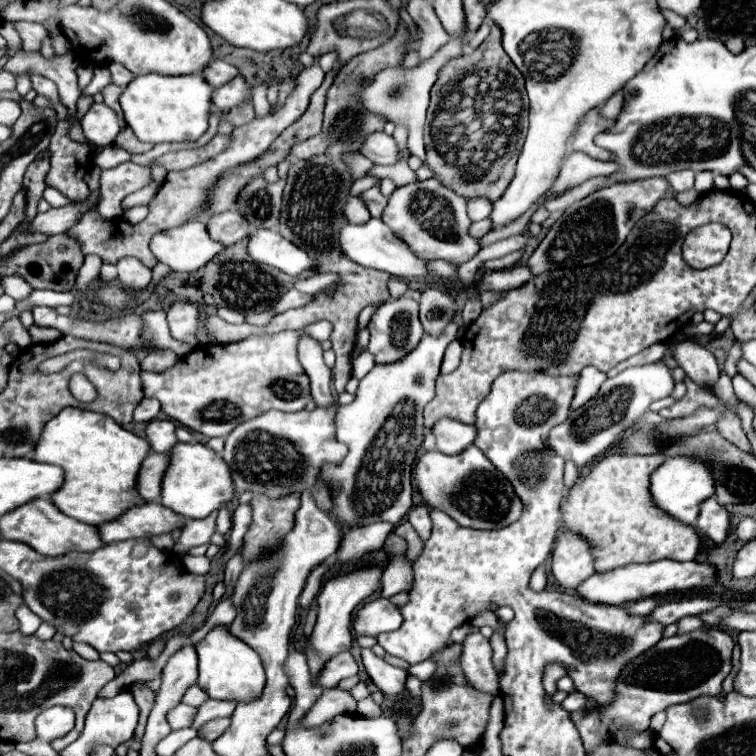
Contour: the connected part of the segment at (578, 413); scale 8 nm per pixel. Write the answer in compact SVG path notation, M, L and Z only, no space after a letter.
M662 362L628 368L618 376L608 378L602 384L600 392L592 400L588 400L588 404L570 410L570 416L562 424L552 428L548 436L548 446L560 458L570 460L578 468L582 468L598 460L600 454L610 452L618 444L622 434L630 430L638 422L638 418L648 410L648 406L654 400L670 396L672 388L674 388L674 380L670 376L670 368Z

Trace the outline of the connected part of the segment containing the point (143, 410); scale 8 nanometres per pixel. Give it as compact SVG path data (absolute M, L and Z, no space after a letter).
M144 398L134 410L134 422L152 422L160 414L160 402L152 398Z

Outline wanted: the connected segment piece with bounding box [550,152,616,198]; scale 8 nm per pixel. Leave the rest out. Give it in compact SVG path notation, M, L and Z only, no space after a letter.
M570 152L564 160L564 166L552 186L552 198L562 194L564 190L582 184L588 178L594 176L608 176L616 172L616 164L614 162L598 162L594 158L590 158L584 152Z

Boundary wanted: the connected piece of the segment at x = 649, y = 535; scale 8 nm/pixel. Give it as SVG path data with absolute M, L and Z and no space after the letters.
M612 454L592 464L588 476L582 476L578 484L570 490L570 494L562 502L562 522L564 530L584 538L594 554L596 574L610 572L620 566L640 564L640 562L656 562L662 558L668 560L696 560L702 552L702 536L690 524L680 524L680 520L660 512L656 504L652 504L652 494L648 492L650 474L666 460L666 456L622 456Z

